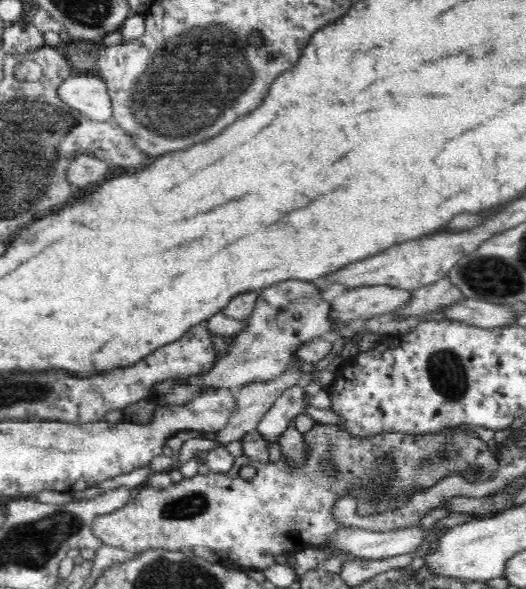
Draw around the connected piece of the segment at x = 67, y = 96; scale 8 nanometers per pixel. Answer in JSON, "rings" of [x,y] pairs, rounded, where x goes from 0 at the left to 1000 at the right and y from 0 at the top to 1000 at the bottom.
{"rings":[[[137,127],[106,149],[108,168],[135,187],[150,188],[171,204],[209,205],[213,171],[188,129]]]}

